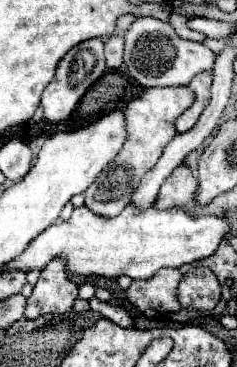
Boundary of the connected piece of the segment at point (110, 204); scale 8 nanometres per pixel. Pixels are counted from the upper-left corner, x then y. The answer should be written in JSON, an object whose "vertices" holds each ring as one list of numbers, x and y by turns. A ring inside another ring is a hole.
{"vertices":[[148,88,140,98,132,100,126,108,126,142,122,150,116,154,116,158,106,166,106,170,98,176,98,180,84,192,84,206,102,216,102,218,114,218,120,214,128,202,132,188,138,186,142,176,158,162,162,156,162,150,166,148,166,142,176,136,174,122,176,118,192,104,194,94,186,88]]}

